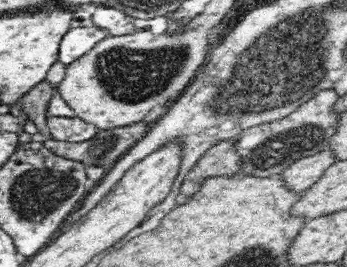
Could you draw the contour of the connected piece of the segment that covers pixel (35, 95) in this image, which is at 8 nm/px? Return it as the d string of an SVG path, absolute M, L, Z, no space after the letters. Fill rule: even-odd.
M44 80L19 99L20 106L24 111L23 114L26 114L29 121L36 126L37 132L44 135L46 139L51 139L47 121L49 117L48 106L50 106L53 95L48 81Z

